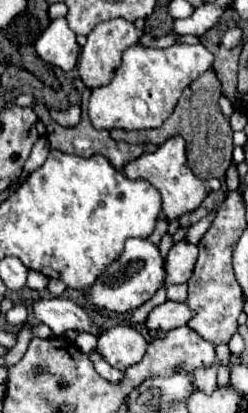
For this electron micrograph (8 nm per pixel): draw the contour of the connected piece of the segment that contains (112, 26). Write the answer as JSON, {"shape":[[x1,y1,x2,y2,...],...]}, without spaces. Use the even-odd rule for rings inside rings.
{"shape":[[107,19,107,21,101,21,99,25,95,25,95,29,87,35,87,43,85,47,81,49,81,57,79,57,79,75,83,79,83,83,89,87,89,89,95,89,95,87,101,87,101,85,107,85,111,79,113,79,113,71,121,65,121,55,127,47,135,45,139,39,141,39,143,31,133,27,133,23,129,23,127,19]]}

